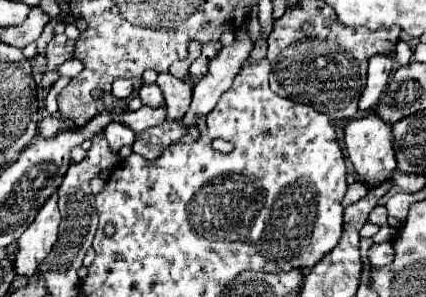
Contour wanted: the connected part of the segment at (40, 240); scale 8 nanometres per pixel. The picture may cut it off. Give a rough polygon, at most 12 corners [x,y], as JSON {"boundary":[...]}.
{"boundary":[[58,195],[18,239],[16,273],[30,277],[58,237]]}

